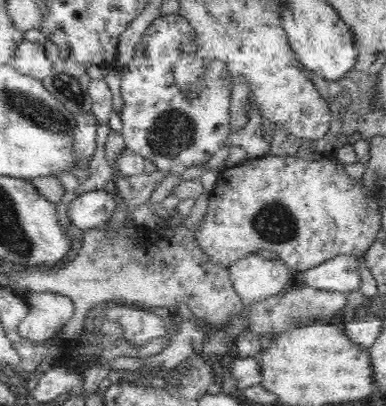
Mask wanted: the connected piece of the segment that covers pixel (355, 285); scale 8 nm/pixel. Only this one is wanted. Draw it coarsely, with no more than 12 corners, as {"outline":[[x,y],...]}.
{"outline":[[355,257],[325,261],[293,282],[349,294],[360,291]]}

